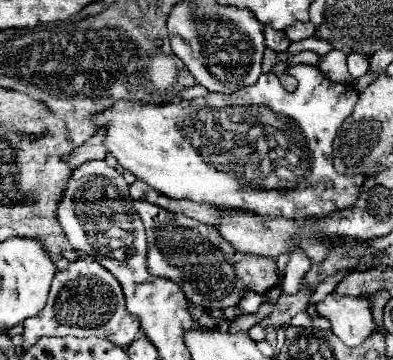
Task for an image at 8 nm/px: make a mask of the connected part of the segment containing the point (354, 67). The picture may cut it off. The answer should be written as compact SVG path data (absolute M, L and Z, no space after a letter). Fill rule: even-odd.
M358 52L348 54L348 70L354 78L364 76L368 72L368 58L364 54L358 54Z

